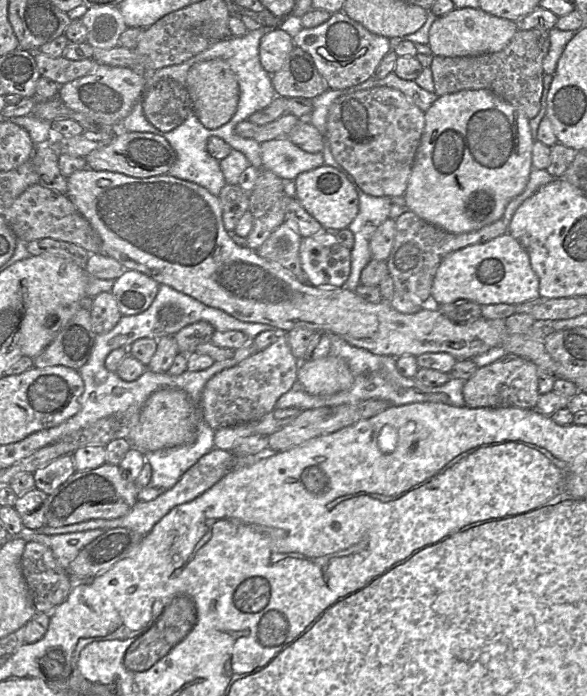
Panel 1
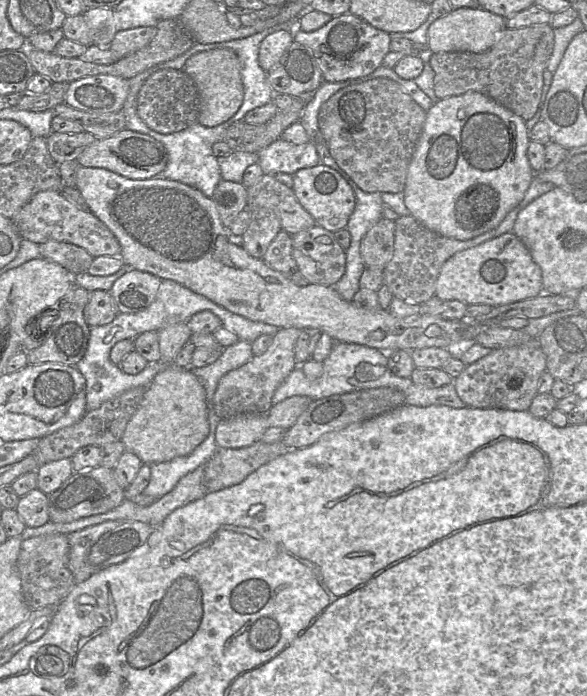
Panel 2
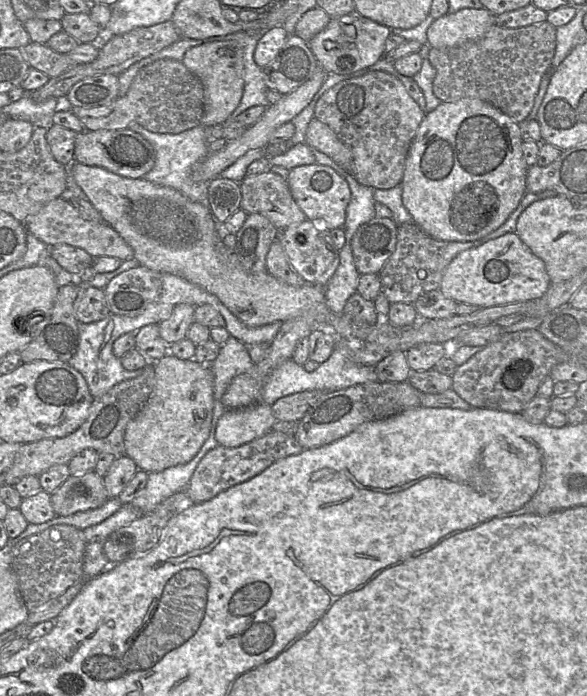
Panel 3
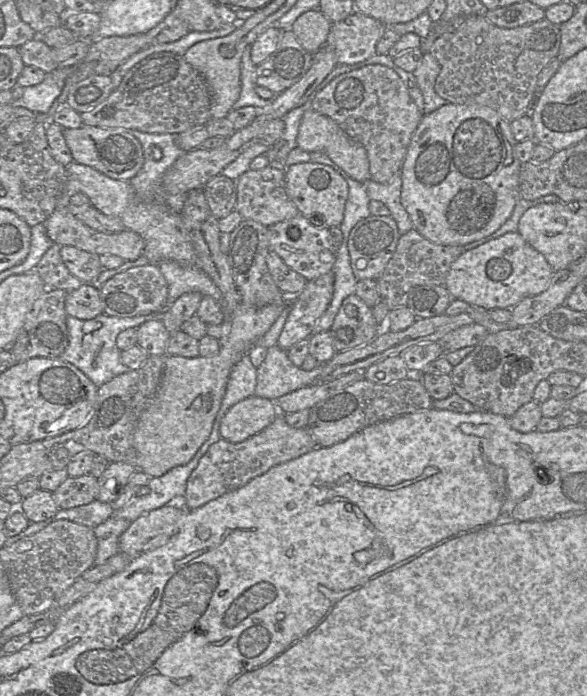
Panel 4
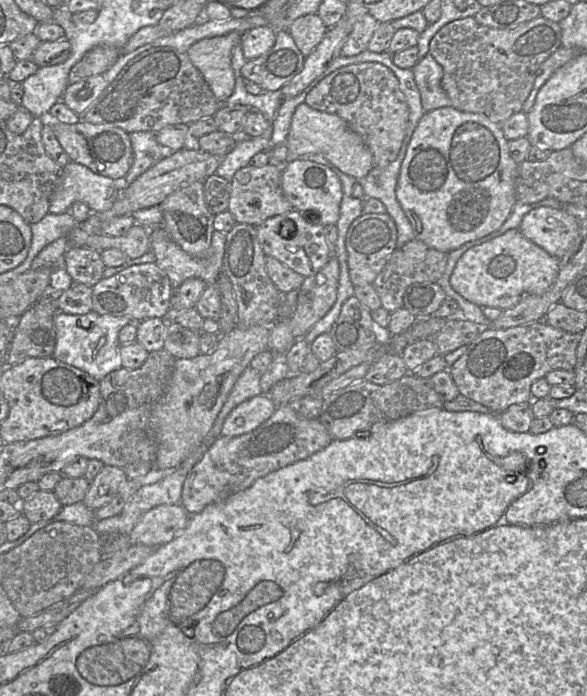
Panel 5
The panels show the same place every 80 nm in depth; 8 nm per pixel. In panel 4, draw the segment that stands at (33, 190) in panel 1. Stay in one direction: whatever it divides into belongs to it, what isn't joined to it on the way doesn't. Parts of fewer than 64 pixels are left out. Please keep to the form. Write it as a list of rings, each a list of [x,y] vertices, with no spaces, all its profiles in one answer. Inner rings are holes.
[[[68,207],[56,208],[43,224],[54,244],[72,246],[99,256],[112,254],[121,257],[124,261],[133,261],[142,256],[145,247],[143,238],[136,232],[130,230],[120,233],[98,232],[78,220]]]

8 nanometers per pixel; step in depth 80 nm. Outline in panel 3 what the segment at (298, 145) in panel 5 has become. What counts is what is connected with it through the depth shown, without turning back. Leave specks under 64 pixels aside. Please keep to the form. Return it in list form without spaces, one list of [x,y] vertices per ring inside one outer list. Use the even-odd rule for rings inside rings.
[[[313,118],[308,125],[305,142],[311,149],[320,151],[331,158],[335,163],[341,166],[345,171],[352,170],[353,156],[350,148],[344,144],[338,136],[324,123]]]

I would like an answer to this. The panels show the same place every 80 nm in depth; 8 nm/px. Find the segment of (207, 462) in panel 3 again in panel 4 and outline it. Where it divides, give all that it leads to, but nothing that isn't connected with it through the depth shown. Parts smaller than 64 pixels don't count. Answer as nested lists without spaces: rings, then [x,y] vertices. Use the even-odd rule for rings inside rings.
[[[279,413],[276,419],[261,432],[243,442],[231,443],[221,438],[210,446],[190,474],[184,495],[184,508],[186,510],[197,509],[244,486],[273,466],[295,459],[315,448],[317,448],[316,442],[307,428],[289,426],[282,413]]]

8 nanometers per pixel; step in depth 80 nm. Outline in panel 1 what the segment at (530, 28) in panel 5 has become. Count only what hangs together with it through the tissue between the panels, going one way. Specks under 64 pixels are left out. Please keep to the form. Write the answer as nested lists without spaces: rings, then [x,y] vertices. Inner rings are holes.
[[[531,29],[518,30],[509,44],[496,53],[479,56],[433,56],[430,68],[435,93],[441,97],[462,90],[486,89],[522,111],[531,120],[540,110],[544,79],[543,61],[549,48],[549,31]]]

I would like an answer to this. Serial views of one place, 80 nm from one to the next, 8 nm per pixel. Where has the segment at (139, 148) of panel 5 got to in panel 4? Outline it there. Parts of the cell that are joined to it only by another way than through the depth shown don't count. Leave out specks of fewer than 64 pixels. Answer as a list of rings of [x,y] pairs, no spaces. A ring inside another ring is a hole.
[[[127,130],[139,140],[144,153],[143,167],[129,183],[139,197],[148,201],[164,201],[168,194],[162,185],[163,176],[185,152],[179,148],[176,136],[172,134]]]

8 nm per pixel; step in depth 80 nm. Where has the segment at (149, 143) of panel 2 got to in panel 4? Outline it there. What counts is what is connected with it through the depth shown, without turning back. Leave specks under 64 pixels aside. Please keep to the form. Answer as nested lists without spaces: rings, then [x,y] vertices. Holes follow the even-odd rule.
[[[82,125],[76,129],[63,128],[63,135],[74,162],[93,167],[112,179],[129,181],[143,167],[144,153],[142,145],[125,128],[102,128]]]

